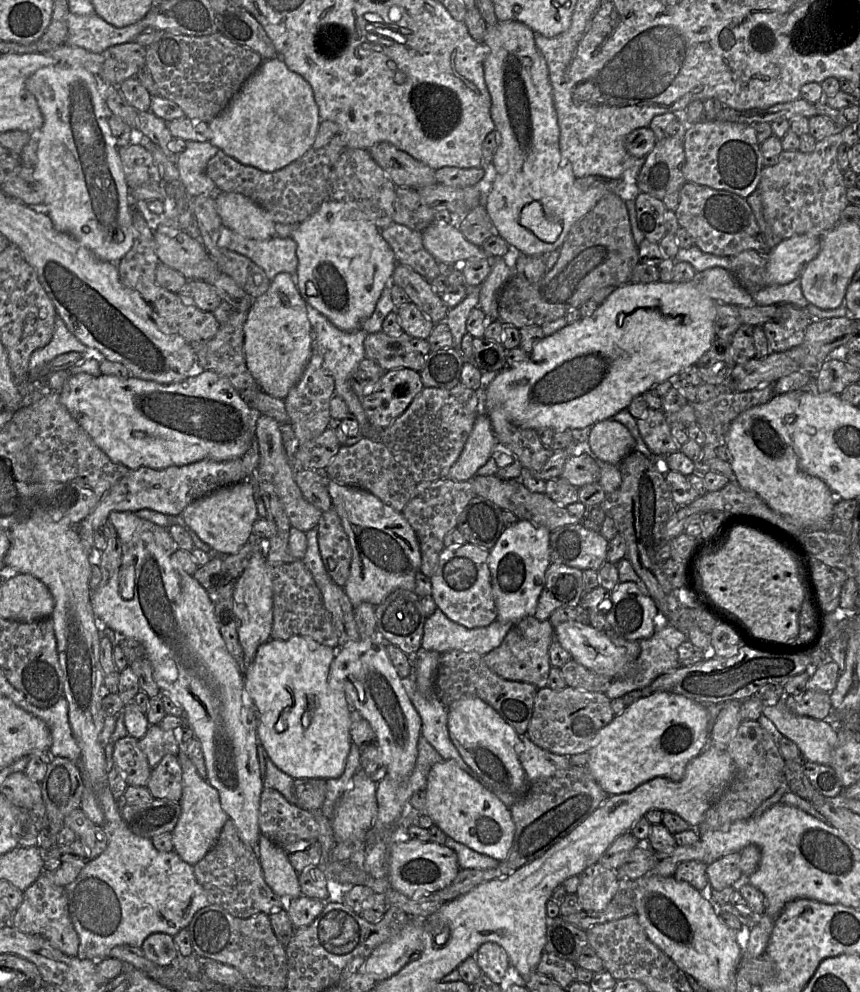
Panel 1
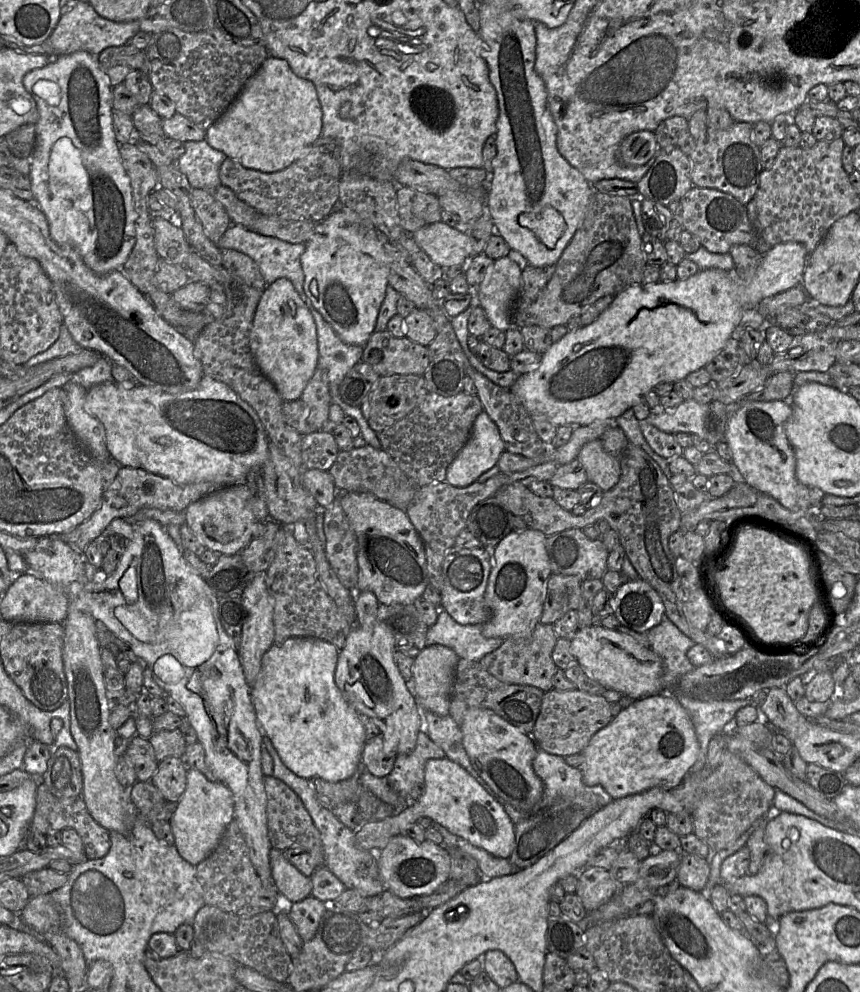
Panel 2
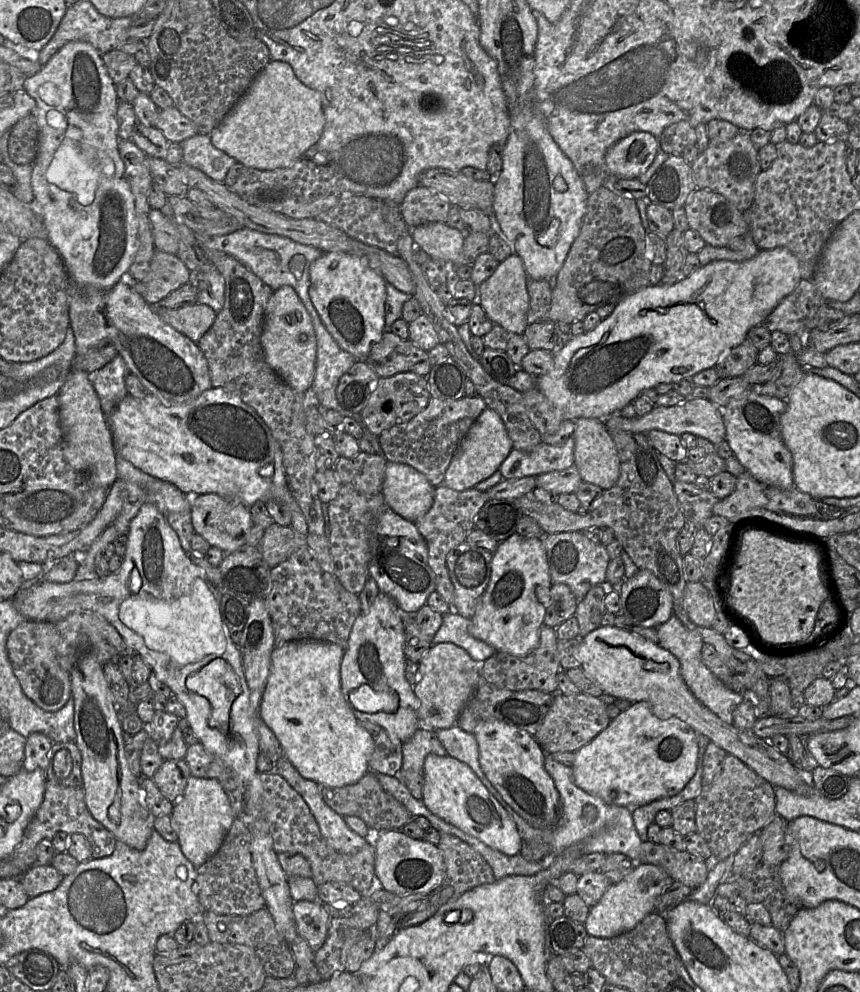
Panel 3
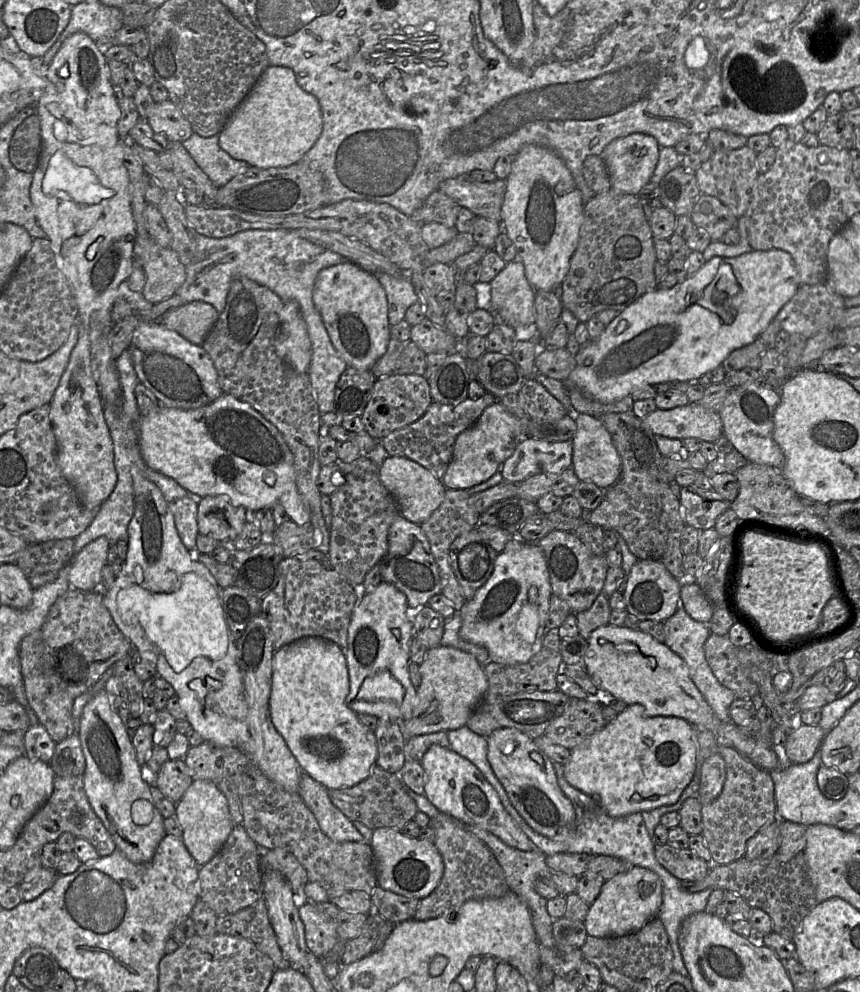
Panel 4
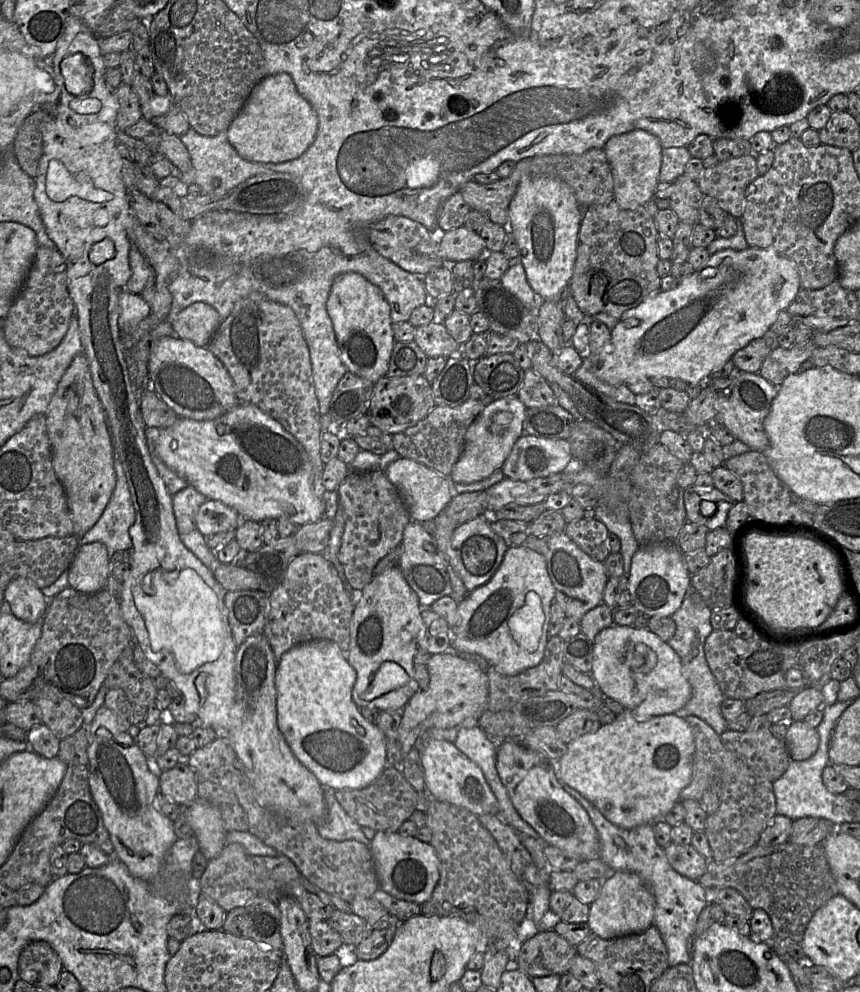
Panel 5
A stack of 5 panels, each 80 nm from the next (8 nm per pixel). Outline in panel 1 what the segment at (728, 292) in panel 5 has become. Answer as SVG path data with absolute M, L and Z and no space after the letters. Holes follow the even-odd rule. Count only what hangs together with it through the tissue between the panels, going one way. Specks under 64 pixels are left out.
M811 234L794 235L783 239L770 250L766 257L765 283L767 285L787 284L799 278L805 266L818 255L820 251L820 241L821 237ZM691 280L684 283L676 282L654 282L646 284L627 283L614 289L614 291L598 305L595 312L586 318L568 324L552 335L545 336L537 343L528 358L517 366L505 367L496 373L487 386L481 387L475 392L481 400L481 413L488 416L492 428L495 429L496 422L509 421L512 424L525 429L550 428L554 432L564 430L588 430L594 424L611 419L619 411L626 409L634 397L648 392L652 386L656 386L666 380L674 380L676 376L687 366L694 365L698 359L711 347L715 338L715 318L717 304L719 302L711 299L703 293Z

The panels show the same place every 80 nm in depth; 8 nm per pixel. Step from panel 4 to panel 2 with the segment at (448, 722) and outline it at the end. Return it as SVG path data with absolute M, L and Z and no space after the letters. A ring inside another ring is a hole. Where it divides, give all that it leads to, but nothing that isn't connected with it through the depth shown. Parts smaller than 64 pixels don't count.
M434 644L425 647L415 658L414 664L412 667L412 677L415 681L415 699L419 704L421 710L421 717L423 720L422 711L429 711L439 716L446 716L449 715L449 706L450 706L450 694L455 678L455 672L457 663L459 661L459 656L450 648L440 645Z

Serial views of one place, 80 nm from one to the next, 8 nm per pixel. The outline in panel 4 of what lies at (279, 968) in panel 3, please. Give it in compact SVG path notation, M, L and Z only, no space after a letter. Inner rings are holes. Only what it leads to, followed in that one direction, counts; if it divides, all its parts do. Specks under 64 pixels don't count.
M263 897L255 904L241 909L236 913L218 916L216 920L216 933L244 938L253 942L262 953L273 961L276 970L291 968L290 962L285 958L278 944L275 931L269 919L266 902Z

